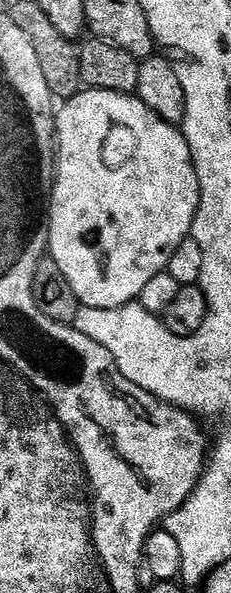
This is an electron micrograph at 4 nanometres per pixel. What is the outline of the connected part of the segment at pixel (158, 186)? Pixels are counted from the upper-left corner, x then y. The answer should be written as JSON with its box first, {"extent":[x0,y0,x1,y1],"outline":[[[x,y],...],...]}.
{"extent":[48,88,201,309],"outline":[[[86,88],[64,102],[65,105],[55,113],[55,180],[53,195],[49,199],[49,247],[48,256],[59,263],[59,271],[63,271],[63,279],[71,283],[71,291],[75,291],[77,300],[86,309],[118,309],[124,305],[132,305],[140,298],[145,284],[155,275],[166,272],[171,255],[175,255],[175,247],[183,243],[193,232],[193,220],[199,207],[201,192],[199,179],[191,159],[189,144],[184,132],[178,126],[164,121],[147,103],[143,103],[136,95],[116,93],[106,89]]]}

